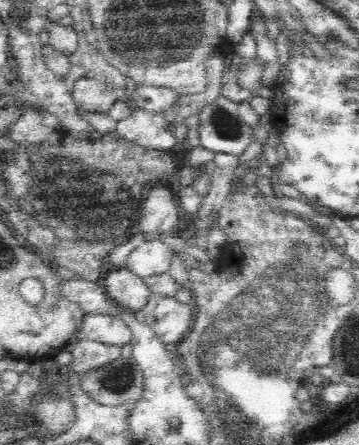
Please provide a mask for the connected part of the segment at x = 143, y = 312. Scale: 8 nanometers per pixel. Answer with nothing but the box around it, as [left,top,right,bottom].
[134,293,194,346]

